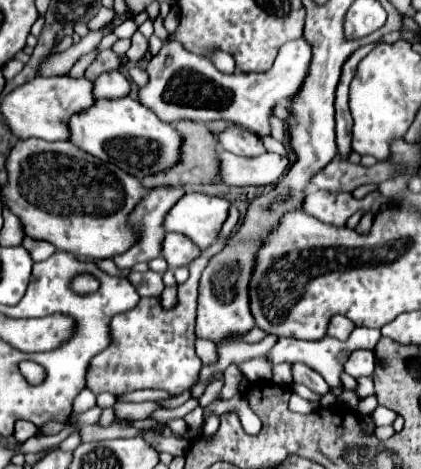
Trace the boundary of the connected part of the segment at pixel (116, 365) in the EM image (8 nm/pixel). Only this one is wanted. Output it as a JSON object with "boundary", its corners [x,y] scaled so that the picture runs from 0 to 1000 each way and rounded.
{"boundary":[[[544,505],[520,510],[496,531],[454,561],[449,595],[425,608],[420,650],[411,659],[387,659],[382,633],[344,633],[330,650],[302,667],[268,676],[264,710],[268,731],[211,774],[211,821],[226,842],[254,834],[264,842],[292,842],[325,829],[382,829],[406,842],[430,842],[454,829],[473,808],[473,787],[482,783],[477,765],[463,753],[463,659],[468,659],[468,612],[492,557],[534,531]]]}

